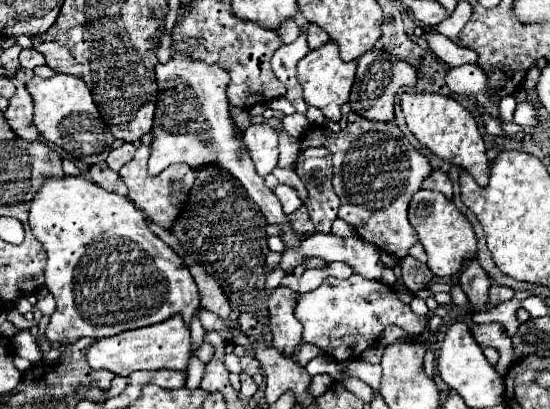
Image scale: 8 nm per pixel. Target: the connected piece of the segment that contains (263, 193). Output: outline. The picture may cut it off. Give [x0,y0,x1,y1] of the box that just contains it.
[149,52,301,250]

